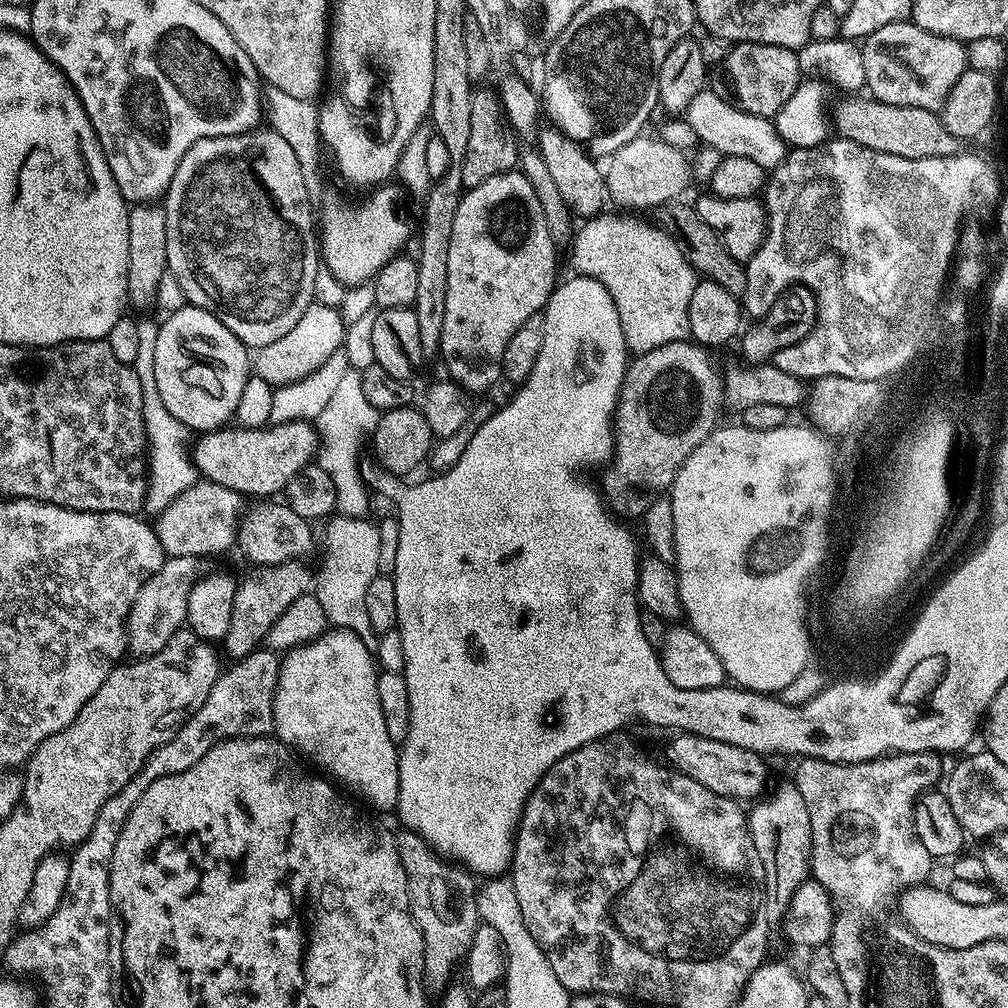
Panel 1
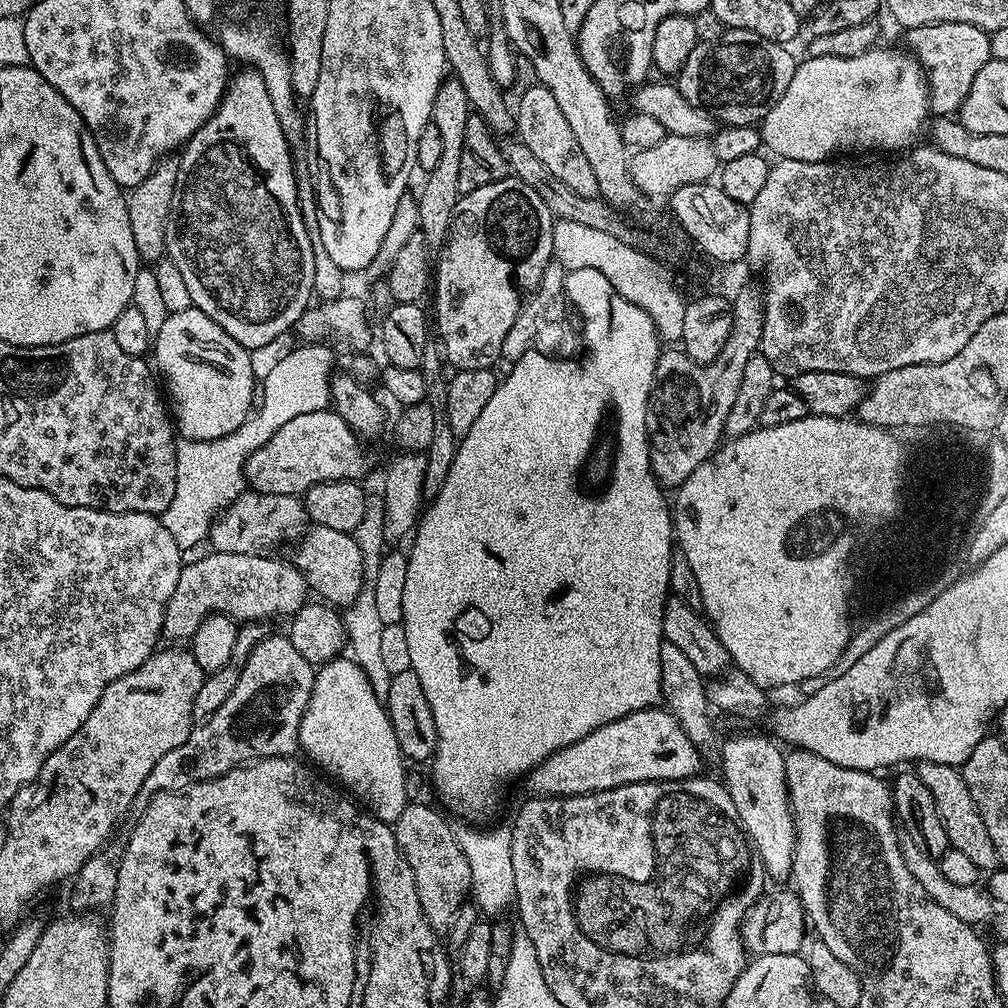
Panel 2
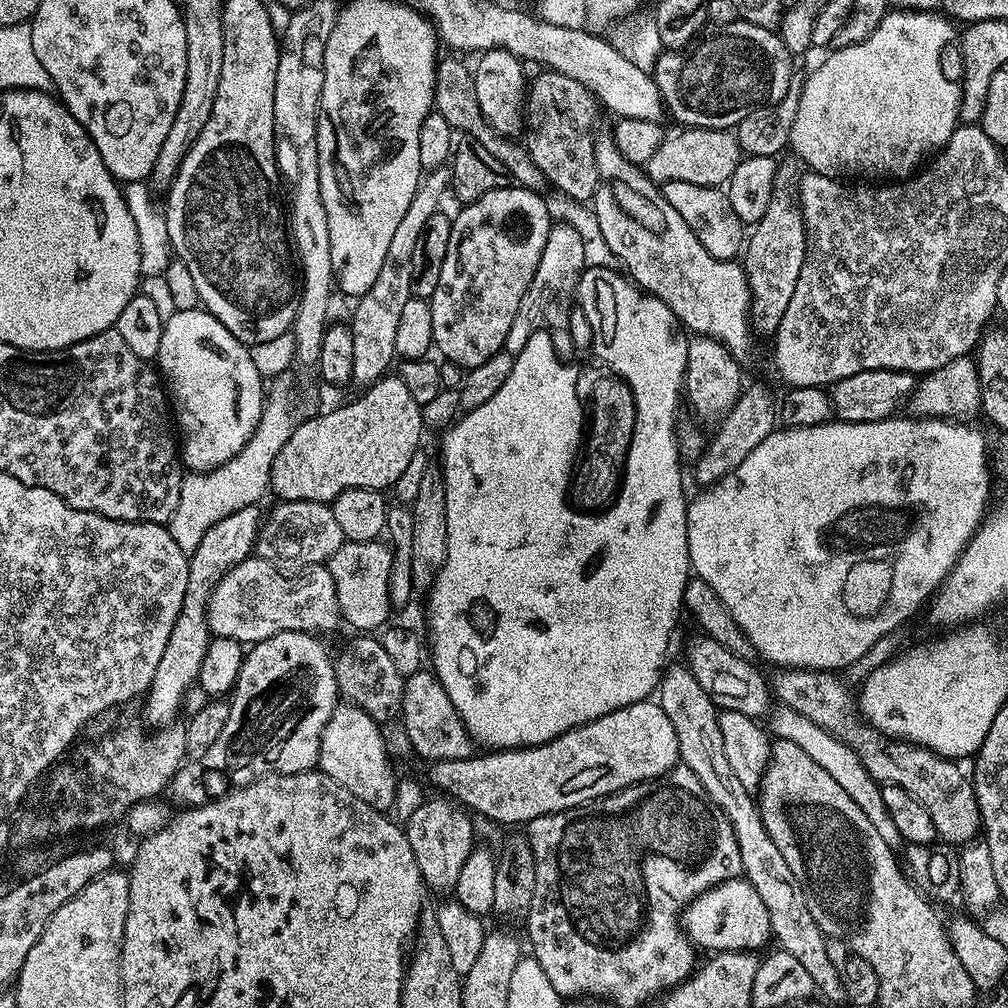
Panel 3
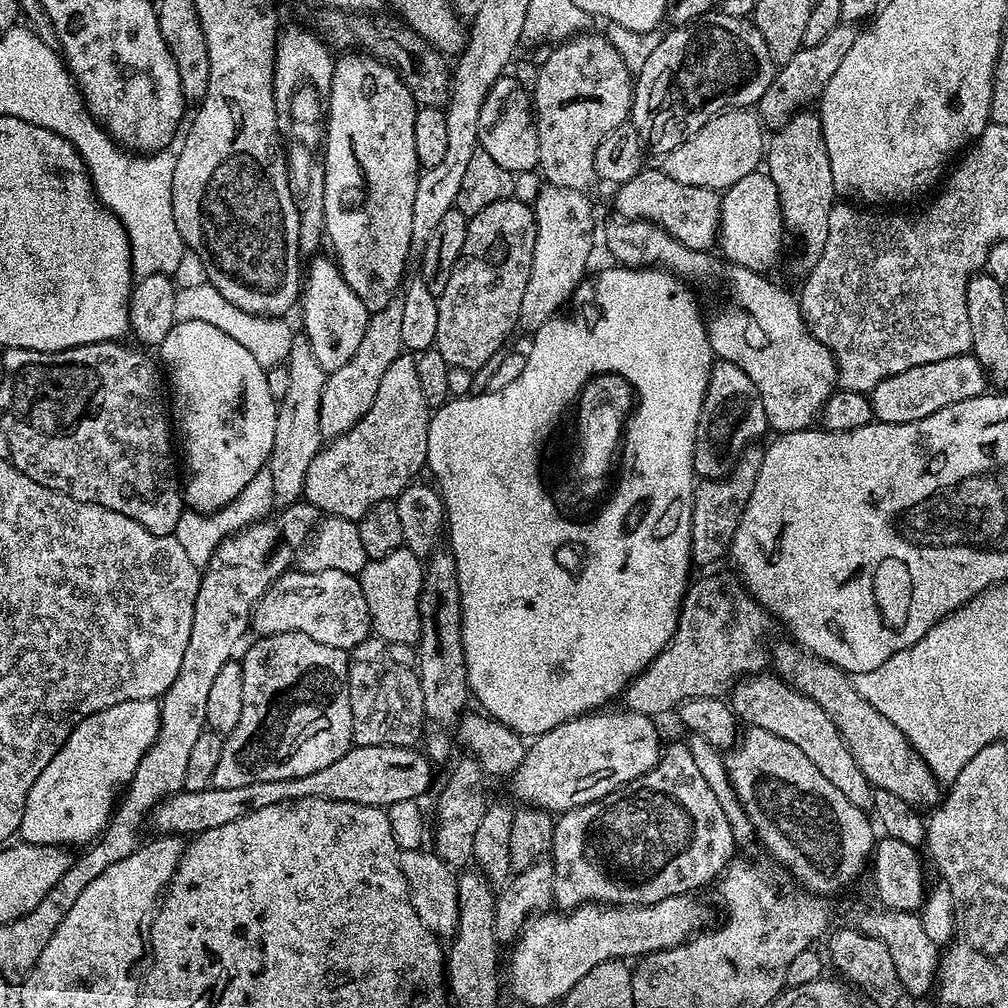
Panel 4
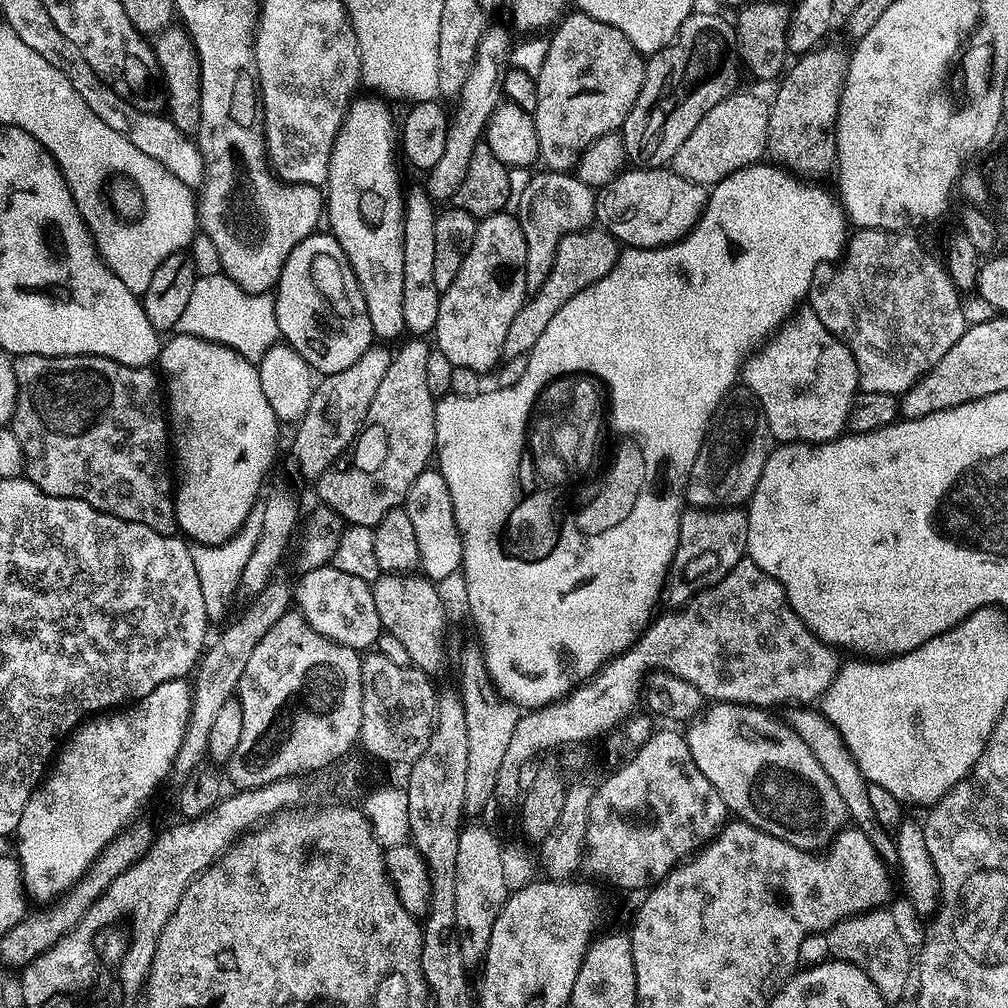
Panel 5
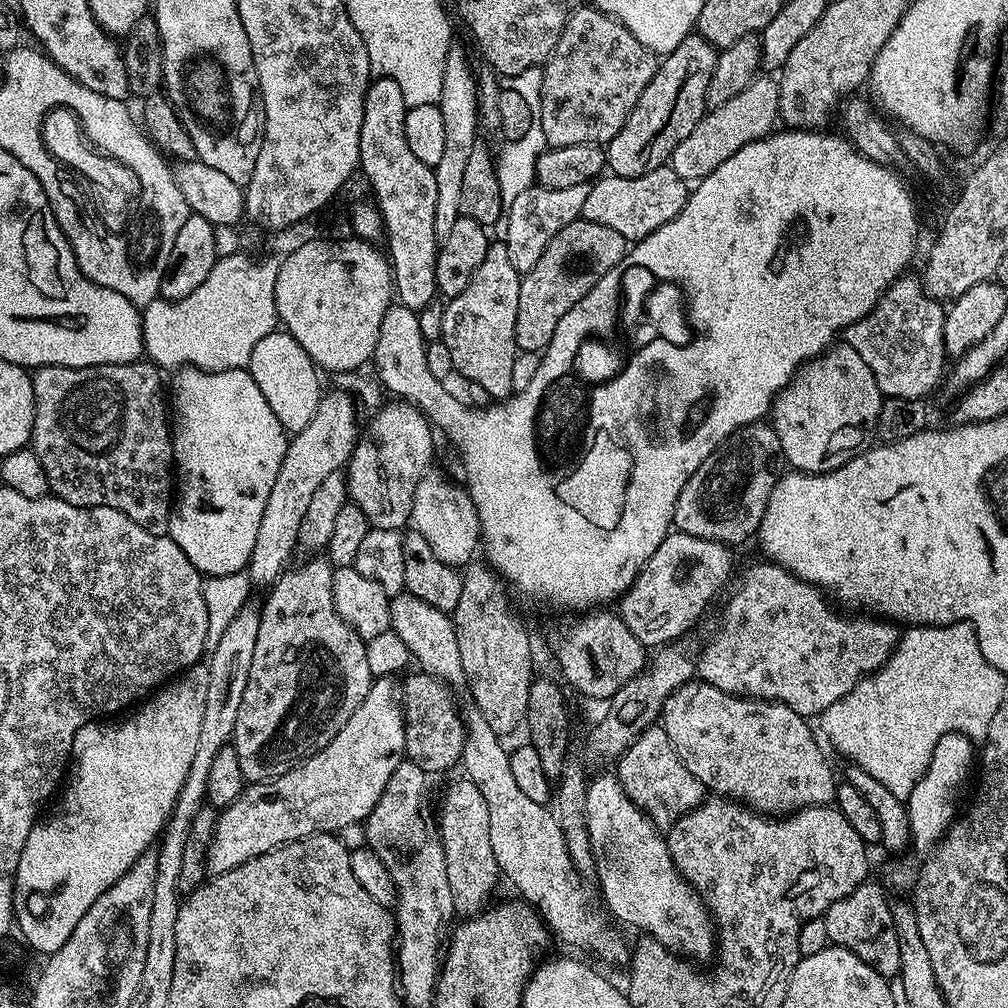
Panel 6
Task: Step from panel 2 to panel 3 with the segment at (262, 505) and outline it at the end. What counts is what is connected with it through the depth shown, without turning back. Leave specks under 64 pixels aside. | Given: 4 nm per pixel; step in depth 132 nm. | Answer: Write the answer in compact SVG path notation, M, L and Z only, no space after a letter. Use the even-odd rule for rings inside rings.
M286 500L277 503L272 513L267 513L266 519L260 525L260 534L256 538L255 555L261 560L275 562L277 565L289 564L289 569L300 570L305 566L323 565L330 557L345 544L342 526L338 526L331 507L328 504L319 504L313 500Z

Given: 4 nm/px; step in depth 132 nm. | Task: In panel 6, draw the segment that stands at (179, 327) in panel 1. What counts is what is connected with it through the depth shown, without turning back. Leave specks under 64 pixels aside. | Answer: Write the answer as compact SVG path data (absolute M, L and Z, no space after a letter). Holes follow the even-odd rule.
M185 366L175 373L176 385L170 388L170 431L172 433L172 459L174 461L174 503L172 517L168 523L167 535L190 558L193 566L200 571L201 577L225 576L245 571L250 562L250 554L254 554L254 541L258 535L258 522L262 522L262 510L266 510L266 498L270 498L270 490L274 490L274 478L278 478L278 470L282 466L282 458L288 449L289 433L279 424L266 396L258 388L248 370L231 368L221 372L205 372L202 368Z

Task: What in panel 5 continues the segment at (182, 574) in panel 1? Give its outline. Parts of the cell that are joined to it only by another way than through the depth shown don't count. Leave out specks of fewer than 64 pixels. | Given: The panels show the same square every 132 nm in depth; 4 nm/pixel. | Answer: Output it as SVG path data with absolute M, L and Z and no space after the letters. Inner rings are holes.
M335 566L315 568L301 577L294 588L294 600L318 634L357 650L368 650L375 645L382 629L369 581L354 578L354 574L346 574L346 570Z

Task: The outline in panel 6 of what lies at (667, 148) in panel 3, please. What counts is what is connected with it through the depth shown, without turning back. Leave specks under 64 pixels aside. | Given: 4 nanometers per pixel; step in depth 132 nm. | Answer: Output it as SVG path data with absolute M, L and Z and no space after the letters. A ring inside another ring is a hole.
M760 74L750 82L750 86L746 86L746 90L734 94L730 102L722 102L722 106L717 108L708 108L698 126L694 126L694 130L690 130L690 134L686 134L678 146L674 146L670 161L674 174L686 182L705 180L714 174L714 170L718 170L718 166L722 166L722 162L726 162L726 158L738 154L742 146L750 146L750 142L769 135L778 124L779 97L779 83L771 75Z

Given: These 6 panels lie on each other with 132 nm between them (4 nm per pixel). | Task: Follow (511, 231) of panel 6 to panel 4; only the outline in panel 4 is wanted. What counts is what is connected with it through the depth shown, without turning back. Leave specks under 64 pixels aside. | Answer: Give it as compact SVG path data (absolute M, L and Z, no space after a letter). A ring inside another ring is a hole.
M545 183L536 196L534 254L530 262L530 282L526 282L526 294L522 294L519 323L528 334L535 334L543 324L550 322L561 311L560 307L573 299L585 279L584 271L592 256L592 231L596 228L596 216L588 198L578 190L549 183Z

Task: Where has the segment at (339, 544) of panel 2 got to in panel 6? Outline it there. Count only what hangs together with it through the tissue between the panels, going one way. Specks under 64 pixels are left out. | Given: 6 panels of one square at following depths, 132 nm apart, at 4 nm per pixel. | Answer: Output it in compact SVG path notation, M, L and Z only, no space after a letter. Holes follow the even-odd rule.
M405 591L391 597L391 601L391 631L396 632L398 638L402 638L402 642L406 642L409 657L415 663L417 660L420 663L419 667L428 675L444 681L455 695L460 716L464 720L464 745L460 764L462 769L464 768L463 775L466 779L474 782L474 786L478 786L478 791L482 793L482 798L486 798L486 811L490 813L490 847L494 850L494 858L498 858L501 877L505 881L509 880L524 895L521 897L536 908L555 939L557 936L562 943L569 944L572 948L581 948L582 951L589 952L590 955L597 956L608 964L627 965L630 960L630 944L624 941L623 934L619 932L621 929L603 911L596 912L591 898L588 897L588 888L584 885L587 884L585 877L581 876L574 866L570 850L566 850L566 838L562 838L562 830L552 817L551 807L544 805L543 808L536 796L526 794L526 790L518 786L517 769L514 764L512 768L512 760L508 757L503 742L500 741L503 740L501 733L496 732L494 726L486 722L482 710L478 710L472 691L468 689L466 670L462 670L462 657L458 651L458 638L454 634L451 615L430 606L428 602L422 602L422 598L414 598Z

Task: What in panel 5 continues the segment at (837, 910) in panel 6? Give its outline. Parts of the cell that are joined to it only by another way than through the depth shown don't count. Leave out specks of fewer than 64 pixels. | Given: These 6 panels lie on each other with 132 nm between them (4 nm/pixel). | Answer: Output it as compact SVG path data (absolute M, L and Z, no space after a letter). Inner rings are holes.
M887 907L872 908L869 912L860 912L857 916L847 916L829 928L828 954L831 959L845 960L847 964L858 966L874 986L878 986L878 994L889 1002L905 999L909 995L908 979L914 976L914 952L902 942L898 934L897 924Z

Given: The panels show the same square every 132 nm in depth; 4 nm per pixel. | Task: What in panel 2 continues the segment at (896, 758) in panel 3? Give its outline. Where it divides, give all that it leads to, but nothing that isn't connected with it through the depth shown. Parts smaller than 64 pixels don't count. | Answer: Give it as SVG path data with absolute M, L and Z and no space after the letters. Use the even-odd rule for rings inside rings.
M930 762L919 765L918 775L922 782L926 782L926 790L934 794L942 826L946 826L949 845L962 850L962 854L970 857L974 866L978 866L981 870L995 869L998 857L994 850L994 842L990 842L986 822L982 822L982 814L978 814L978 806L974 806L974 798L970 798L970 790L966 790L966 782L960 777L959 771L951 764Z

